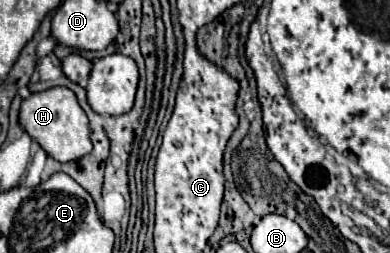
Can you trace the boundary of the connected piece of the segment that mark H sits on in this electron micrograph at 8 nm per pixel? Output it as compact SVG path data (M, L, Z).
M51 87L27 97L21 105L19 121L23 129L47 151L47 155L61 163L81 159L93 149L89 119L77 101L77 95L67 87Z

